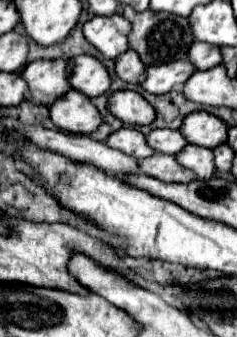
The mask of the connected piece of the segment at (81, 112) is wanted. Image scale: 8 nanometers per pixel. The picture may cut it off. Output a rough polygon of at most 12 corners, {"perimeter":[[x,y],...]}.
{"perimeter":[[77,90],[49,106],[59,130],[91,134],[103,122]]}

